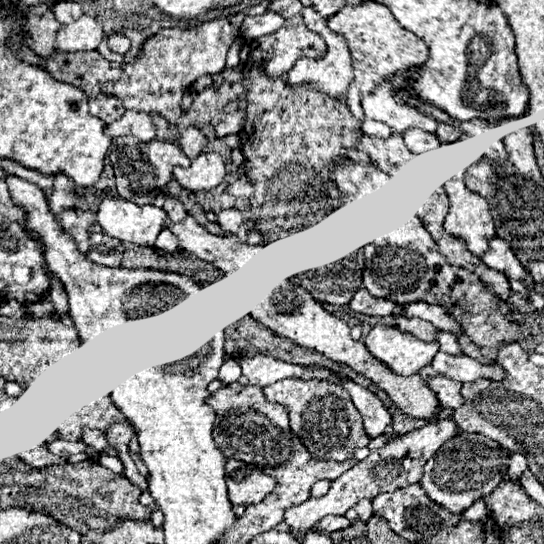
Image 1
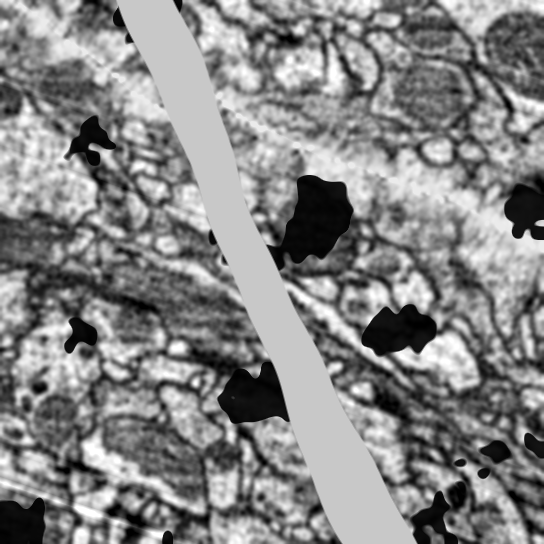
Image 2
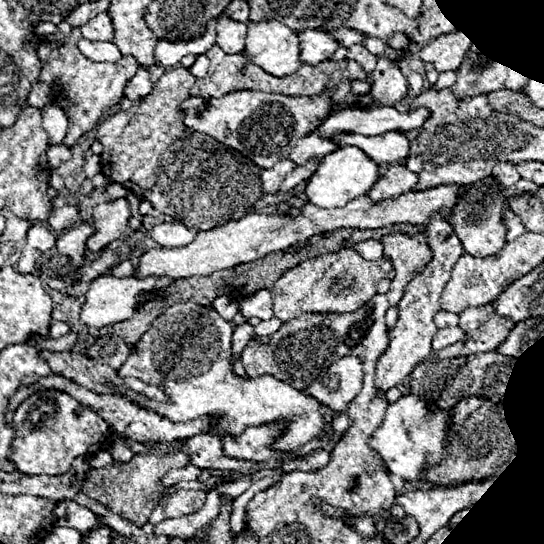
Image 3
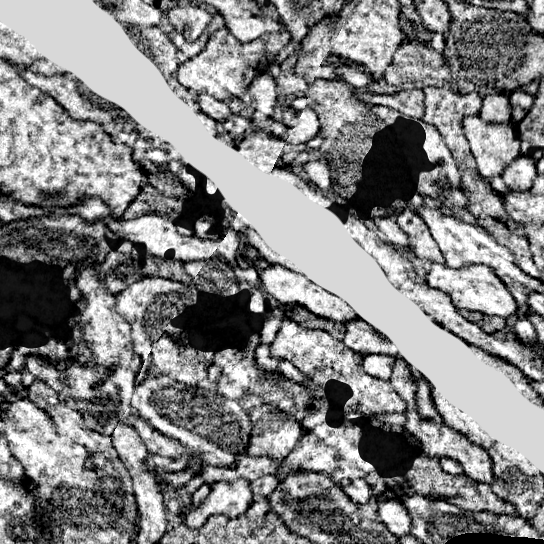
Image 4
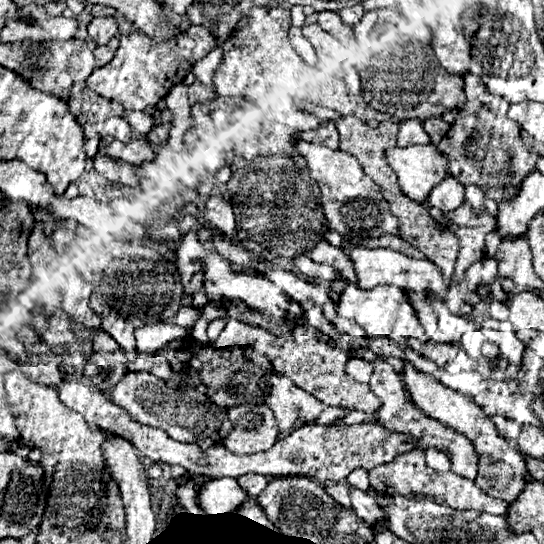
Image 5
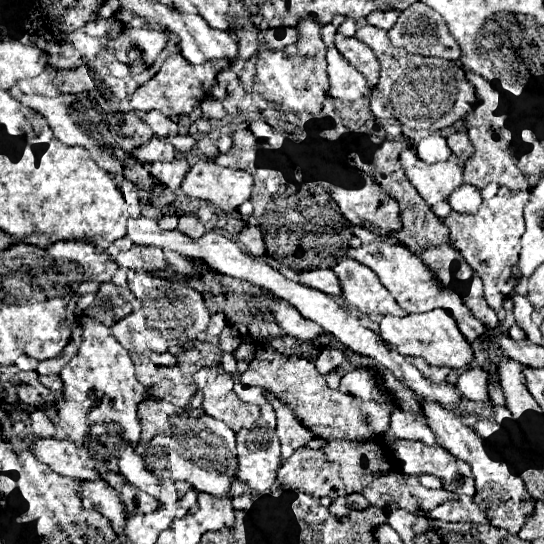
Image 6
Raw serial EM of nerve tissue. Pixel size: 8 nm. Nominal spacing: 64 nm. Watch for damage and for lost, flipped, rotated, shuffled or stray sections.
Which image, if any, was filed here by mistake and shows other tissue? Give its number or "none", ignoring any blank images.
none

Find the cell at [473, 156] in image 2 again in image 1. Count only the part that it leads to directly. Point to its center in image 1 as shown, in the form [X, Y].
[448, 133]

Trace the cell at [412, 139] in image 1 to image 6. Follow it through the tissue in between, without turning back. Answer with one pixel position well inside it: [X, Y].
[434, 149]

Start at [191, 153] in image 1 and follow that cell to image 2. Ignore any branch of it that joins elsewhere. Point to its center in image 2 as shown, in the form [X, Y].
[134, 131]

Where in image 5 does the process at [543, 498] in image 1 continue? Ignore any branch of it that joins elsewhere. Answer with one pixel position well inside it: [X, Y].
[532, 444]

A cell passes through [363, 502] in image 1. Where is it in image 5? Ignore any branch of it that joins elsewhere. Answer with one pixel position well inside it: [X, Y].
[358, 478]

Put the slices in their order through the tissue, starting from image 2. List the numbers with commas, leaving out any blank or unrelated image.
2, 6, 4, 5, 3, 1

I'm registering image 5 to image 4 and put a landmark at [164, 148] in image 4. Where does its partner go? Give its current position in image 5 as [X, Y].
[105, 129]

